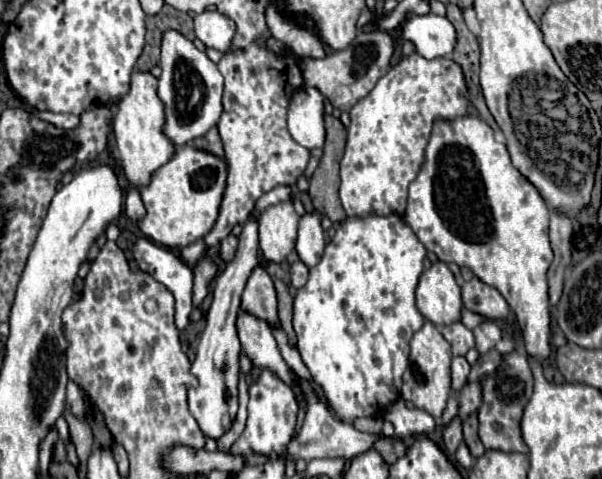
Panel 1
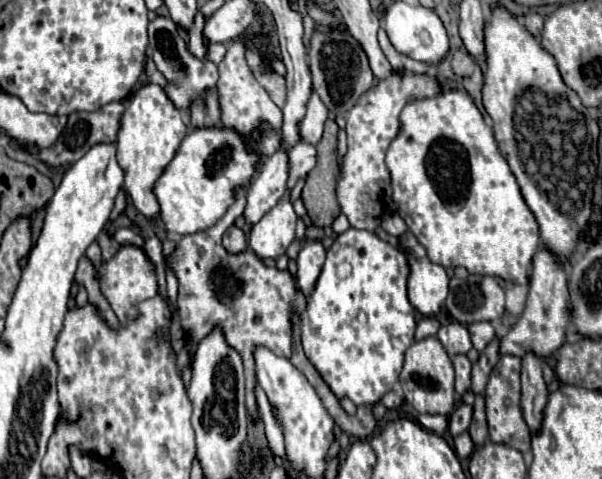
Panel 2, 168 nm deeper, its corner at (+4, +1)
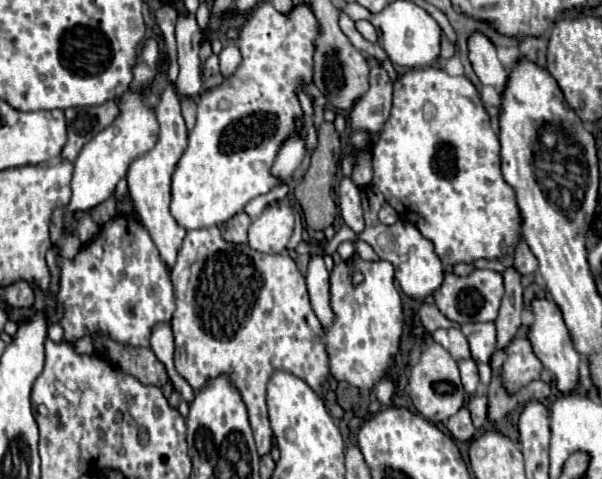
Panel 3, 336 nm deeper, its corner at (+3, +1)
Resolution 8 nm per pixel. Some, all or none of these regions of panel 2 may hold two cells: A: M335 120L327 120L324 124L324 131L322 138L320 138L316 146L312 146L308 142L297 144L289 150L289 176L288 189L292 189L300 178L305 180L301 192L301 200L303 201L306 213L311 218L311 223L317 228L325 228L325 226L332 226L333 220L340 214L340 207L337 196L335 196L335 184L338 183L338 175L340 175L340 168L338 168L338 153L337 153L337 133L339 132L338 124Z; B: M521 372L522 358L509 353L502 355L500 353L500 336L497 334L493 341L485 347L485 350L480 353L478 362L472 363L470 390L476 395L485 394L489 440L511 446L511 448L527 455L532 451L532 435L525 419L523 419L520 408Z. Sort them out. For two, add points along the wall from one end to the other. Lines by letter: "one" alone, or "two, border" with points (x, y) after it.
A: two, border (316, 146), (315, 164), (304, 179)
B: two, border (501, 354), (488, 375), (484, 392)

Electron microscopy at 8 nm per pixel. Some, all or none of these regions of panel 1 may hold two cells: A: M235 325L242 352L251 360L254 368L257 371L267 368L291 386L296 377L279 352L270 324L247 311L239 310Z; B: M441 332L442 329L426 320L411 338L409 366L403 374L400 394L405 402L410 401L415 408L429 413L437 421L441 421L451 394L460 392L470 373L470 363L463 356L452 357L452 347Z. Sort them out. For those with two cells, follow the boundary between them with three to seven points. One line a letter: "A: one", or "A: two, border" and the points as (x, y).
A: one
B: two, border (452, 357), (449, 364), (449, 374), (453, 392)

